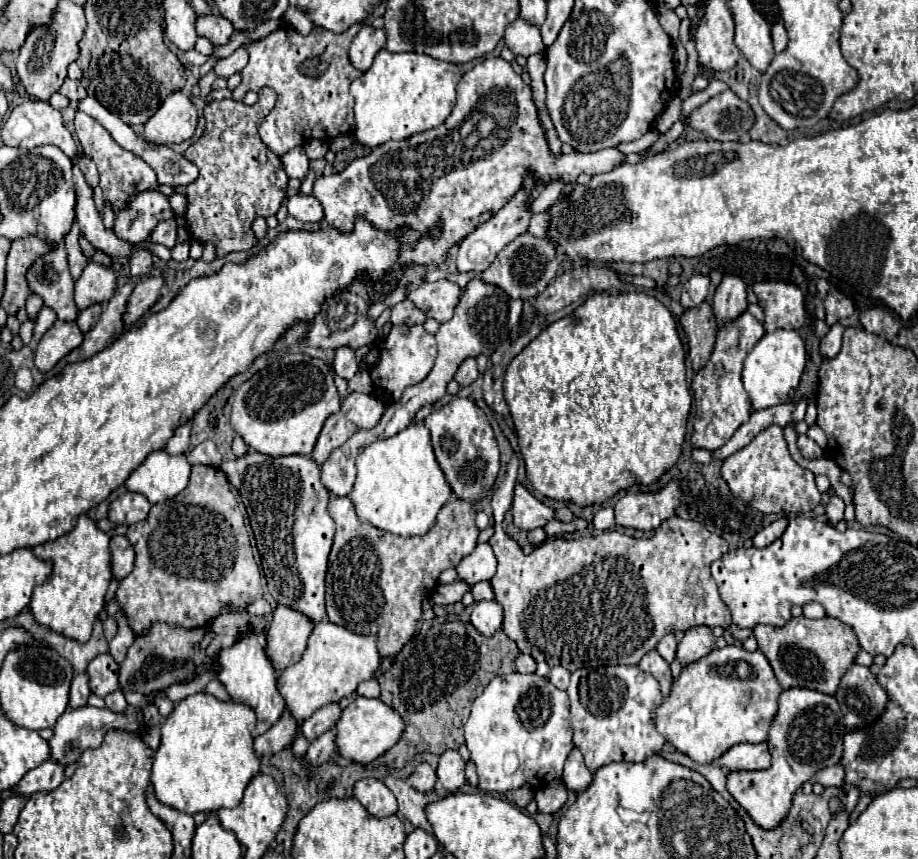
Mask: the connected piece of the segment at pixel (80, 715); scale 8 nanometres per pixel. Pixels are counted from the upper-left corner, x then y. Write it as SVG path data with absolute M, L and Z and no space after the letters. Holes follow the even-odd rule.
M82 706L82 708L74 708L74 710L66 710L56 726L54 726L54 736L50 738L50 758L68 768L72 764L76 764L80 760L80 752L84 750L90 750L90 748L98 748L104 734L110 730L110 728L120 728L120 730L132 730L132 732L144 732L144 720L142 720L142 712L134 706L128 706L128 714L114 714L106 708L92 708L92 706ZM76 746L80 748L80 752L76 752Z

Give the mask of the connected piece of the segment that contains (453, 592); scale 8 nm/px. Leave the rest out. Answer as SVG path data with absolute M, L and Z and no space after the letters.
M456 580L452 584L440 584L436 586L434 594L432 594L432 602L438 606L448 606L454 602L460 602L460 598L470 590L470 586L464 586L464 582Z

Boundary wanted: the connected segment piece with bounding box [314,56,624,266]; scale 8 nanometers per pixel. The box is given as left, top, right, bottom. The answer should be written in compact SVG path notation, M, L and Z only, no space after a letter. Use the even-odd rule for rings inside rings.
M498 56L486 58L470 72L462 74L462 80L458 82L458 104L442 126L414 134L400 142L390 140L382 146L376 146L368 156L358 158L360 162L352 162L342 172L320 176L314 182L314 196L320 200L328 224L344 232L352 230L356 214L362 214L364 218L368 218L368 222L372 222L372 226L384 232L394 232L400 226L412 226L414 230L420 230L424 236L416 244L416 250L404 246L404 250L400 252L400 264L440 264L452 244L460 242L476 226L490 220L496 210L500 210L508 202L508 198L512 198L528 170L536 170L536 174L546 184L558 178L570 182L584 172L590 176L608 172L616 168L622 158L624 154L620 154L616 148L608 148L596 154L562 154L554 162L538 122L538 110L532 100L530 88L524 84L520 74L516 74L512 66ZM432 226L440 228L440 240L432 240L430 236L426 236L426 230Z

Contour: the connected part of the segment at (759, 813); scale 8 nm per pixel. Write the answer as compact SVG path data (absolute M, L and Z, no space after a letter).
M784 690L780 696L780 708L770 728L768 746L772 750L772 766L768 770L744 772L734 770L726 776L726 788L734 800L748 812L756 826L774 830L782 824L792 808L796 790L814 778L824 766L840 762L844 752L844 712L834 696L814 690Z

